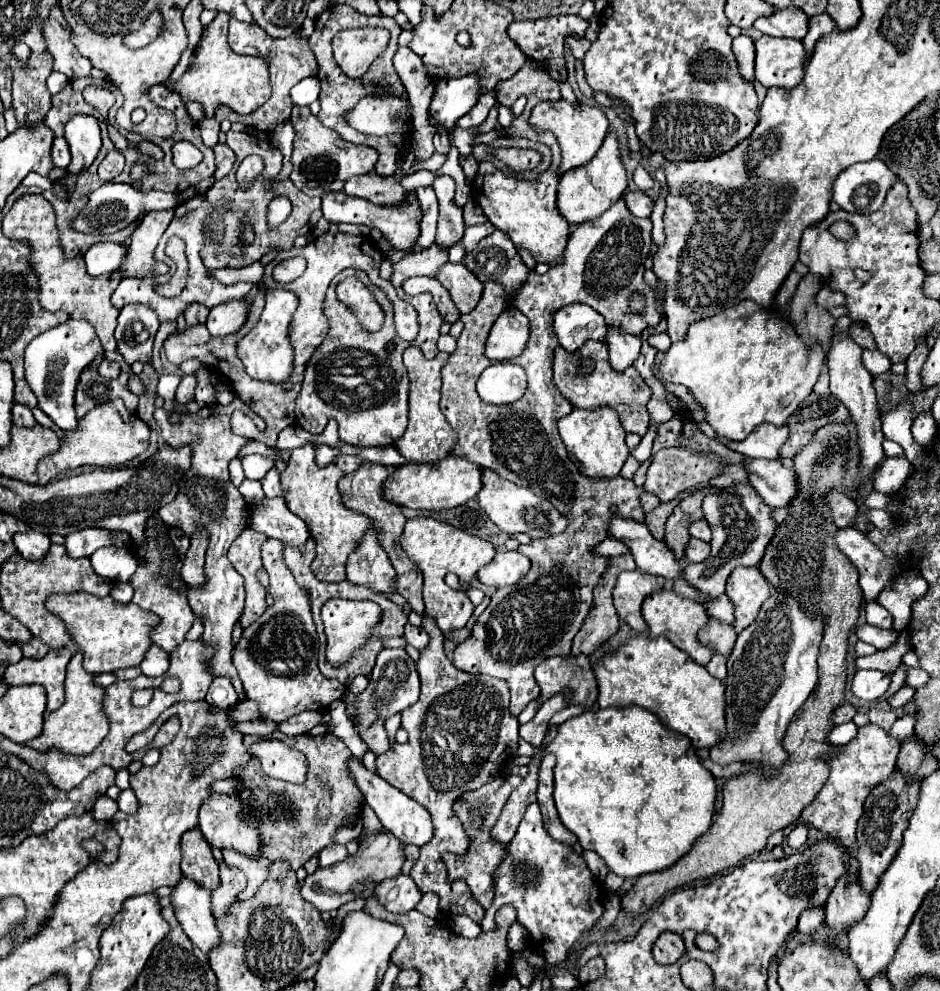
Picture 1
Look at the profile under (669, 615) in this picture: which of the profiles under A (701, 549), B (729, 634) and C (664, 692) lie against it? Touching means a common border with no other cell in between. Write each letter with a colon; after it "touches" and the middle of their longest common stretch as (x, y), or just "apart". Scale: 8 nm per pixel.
A: apart
B: touches (706, 642)
C: touches (677, 648)

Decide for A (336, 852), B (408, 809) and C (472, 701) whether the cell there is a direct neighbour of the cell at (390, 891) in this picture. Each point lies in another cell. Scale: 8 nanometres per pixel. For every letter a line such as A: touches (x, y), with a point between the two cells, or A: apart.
A: apart
B: apart
C: touches (416, 884)

